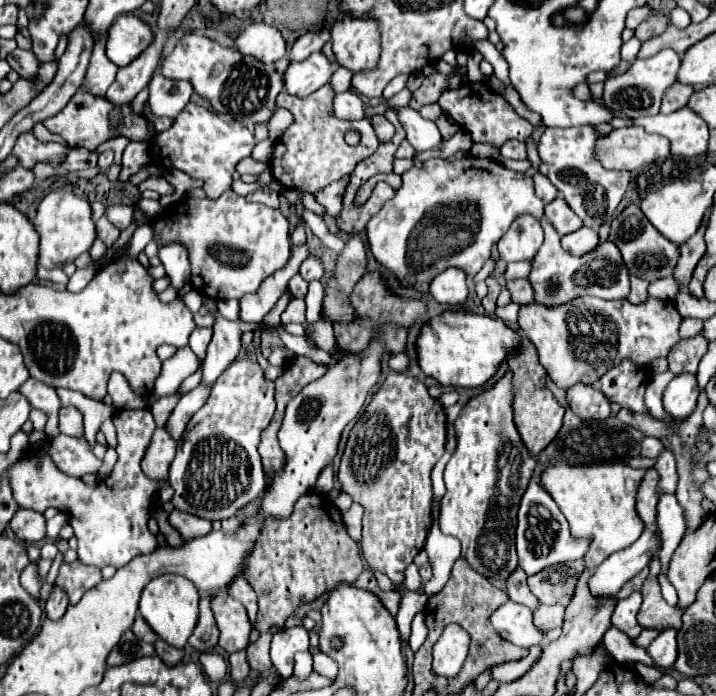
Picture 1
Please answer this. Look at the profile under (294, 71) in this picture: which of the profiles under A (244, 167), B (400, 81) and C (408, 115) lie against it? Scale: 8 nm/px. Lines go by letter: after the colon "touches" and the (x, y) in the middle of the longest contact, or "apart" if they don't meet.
A: apart
B: apart
C: apart

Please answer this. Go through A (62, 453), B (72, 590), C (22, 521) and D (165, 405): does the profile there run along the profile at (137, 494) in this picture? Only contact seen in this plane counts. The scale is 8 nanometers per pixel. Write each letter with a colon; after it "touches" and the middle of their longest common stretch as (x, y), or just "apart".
A: touches (54, 462)
B: touches (88, 565)
C: touches (32, 509)
D: touches (153, 418)

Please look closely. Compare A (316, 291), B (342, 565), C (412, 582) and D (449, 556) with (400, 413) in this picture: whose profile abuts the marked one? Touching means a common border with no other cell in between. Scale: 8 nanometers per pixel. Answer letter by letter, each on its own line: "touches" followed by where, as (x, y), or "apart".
A: apart
B: touches (362, 557)
C: touches (403, 574)
D: touches (426, 535)

